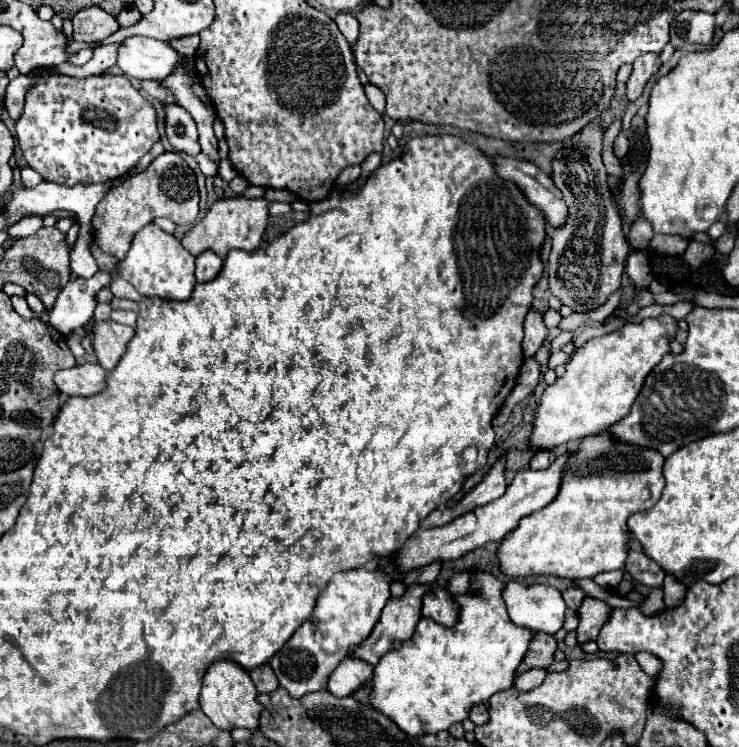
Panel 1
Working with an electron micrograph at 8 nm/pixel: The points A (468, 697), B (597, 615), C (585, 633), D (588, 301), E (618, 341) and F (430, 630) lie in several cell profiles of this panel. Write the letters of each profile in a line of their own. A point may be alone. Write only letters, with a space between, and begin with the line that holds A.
A F
B C
D
E

